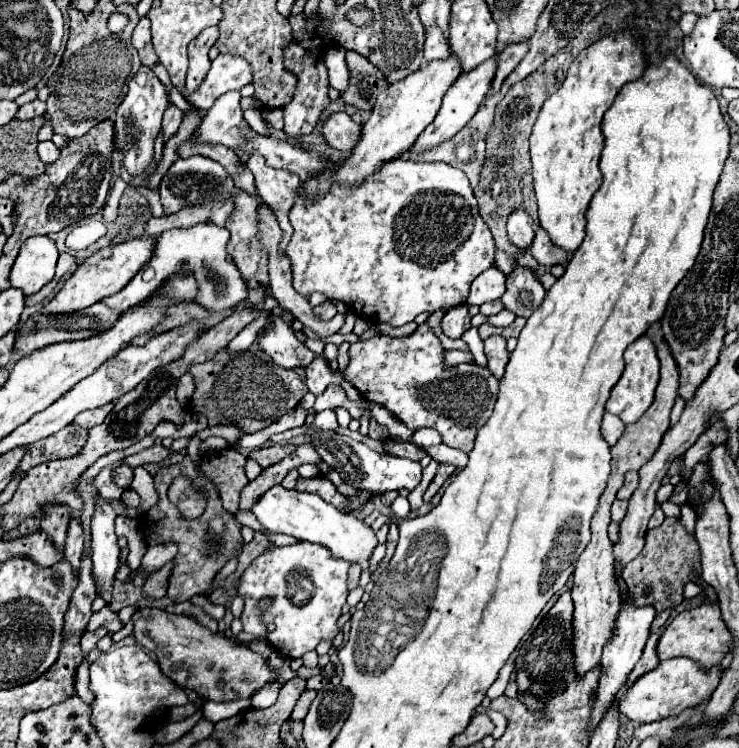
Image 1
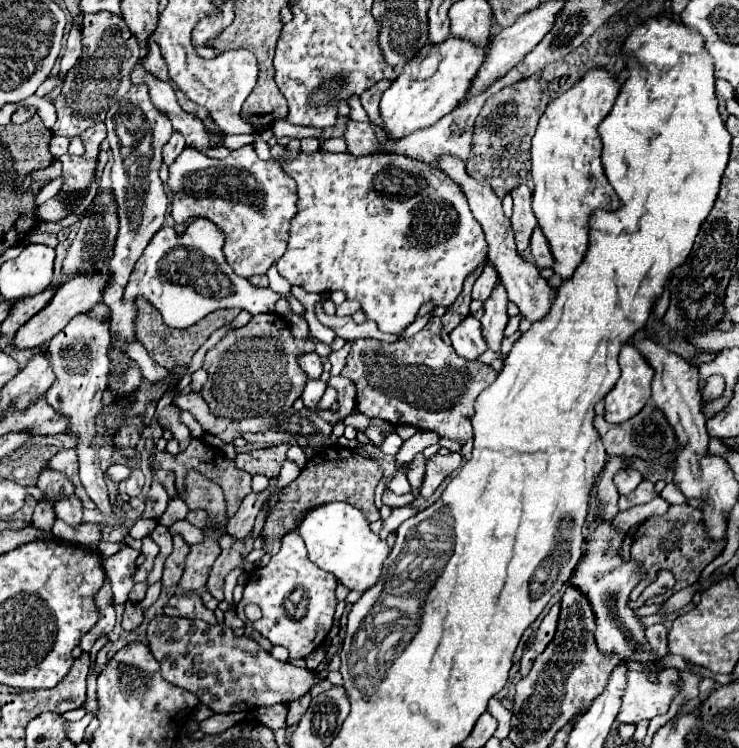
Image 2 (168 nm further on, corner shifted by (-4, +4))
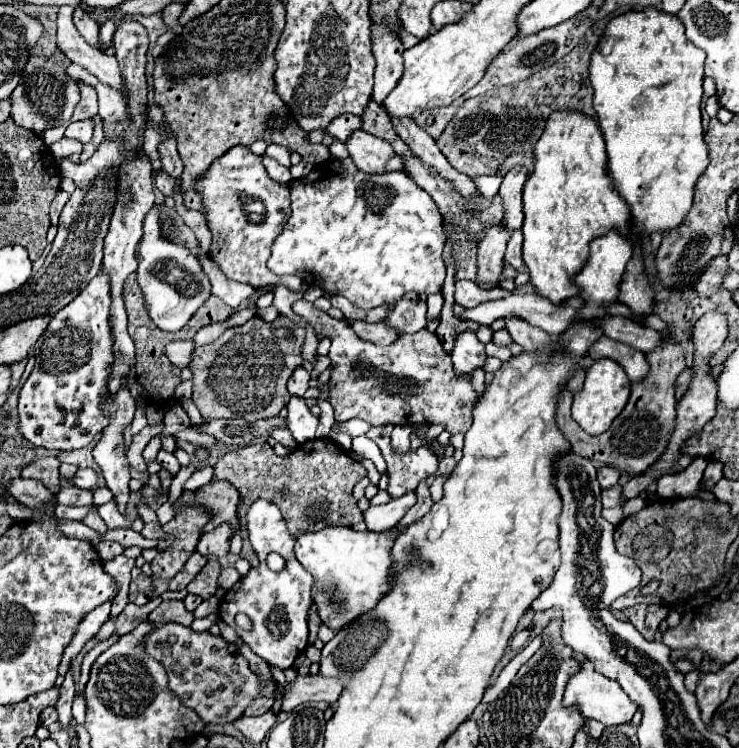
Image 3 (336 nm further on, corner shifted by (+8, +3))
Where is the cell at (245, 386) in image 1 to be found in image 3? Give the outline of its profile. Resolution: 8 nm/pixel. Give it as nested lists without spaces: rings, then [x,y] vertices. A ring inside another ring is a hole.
[[[280,315],[274,323],[266,323],[260,317],[254,317],[246,321],[244,325],[228,327],[216,341],[196,347],[194,351],[194,393],[192,401],[200,409],[204,419],[246,419],[246,421],[258,421],[258,419],[270,419],[280,413],[280,409],[288,403],[288,391],[286,381],[290,379],[292,371],[304,363],[302,357],[302,345],[304,345],[304,329],[296,323],[292,323],[288,317]],[[274,327],[288,327],[294,335],[292,339],[278,339],[274,337]]]

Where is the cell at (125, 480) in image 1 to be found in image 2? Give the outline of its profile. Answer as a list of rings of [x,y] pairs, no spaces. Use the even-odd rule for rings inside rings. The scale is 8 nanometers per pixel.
[[[112,464],[112,466],[106,470],[106,474],[108,474],[114,482],[126,480],[126,478],[130,476],[130,472],[132,472],[132,468],[126,466],[126,464]]]

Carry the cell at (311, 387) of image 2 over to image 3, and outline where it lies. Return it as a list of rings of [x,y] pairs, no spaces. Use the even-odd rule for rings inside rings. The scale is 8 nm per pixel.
[[[292,397],[288,401],[288,431],[292,437],[302,445],[304,441],[314,439],[314,431],[318,425],[318,419],[310,413],[306,401],[302,397]]]

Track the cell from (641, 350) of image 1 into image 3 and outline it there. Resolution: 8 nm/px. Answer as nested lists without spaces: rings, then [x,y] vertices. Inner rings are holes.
[[[596,359],[586,369],[586,379],[584,379],[582,389],[574,395],[572,417],[586,433],[600,435],[600,433],[608,431],[612,421],[620,415],[620,409],[624,409],[624,405],[628,401],[628,393],[630,393],[630,381],[628,381],[624,369],[620,369],[620,365],[616,365],[608,359]]]

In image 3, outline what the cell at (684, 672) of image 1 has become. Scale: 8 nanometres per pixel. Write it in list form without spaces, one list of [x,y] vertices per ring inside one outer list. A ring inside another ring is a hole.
[[[582,667],[578,673],[574,673],[564,689],[564,707],[572,707],[576,705],[580,715],[586,719],[596,719],[600,723],[608,725],[620,725],[620,723],[628,723],[632,719],[632,715],[636,713],[636,703],[630,701],[630,697],[620,689],[618,681],[608,679],[606,675],[598,673],[592,667]]]

